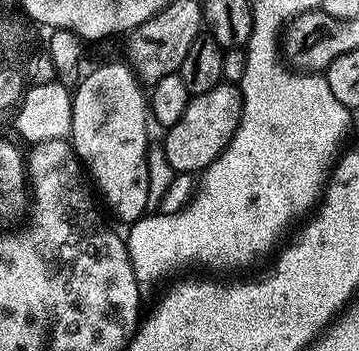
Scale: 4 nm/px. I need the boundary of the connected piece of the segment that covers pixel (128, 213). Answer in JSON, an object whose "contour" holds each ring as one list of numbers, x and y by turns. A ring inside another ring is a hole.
{"contour":[[126,62,123,63,107,63,96,71,88,70,78,80,71,96,73,121,69,142,75,148,75,153,79,156,84,168,89,172,97,191,99,186,98,194,101,199,103,194,108,207,106,210,108,212,111,210,123,225,130,225,142,219,149,211,147,205,149,201,149,169,147,168,149,99,145,94,145,87,143,91,144,84,140,76]]}

